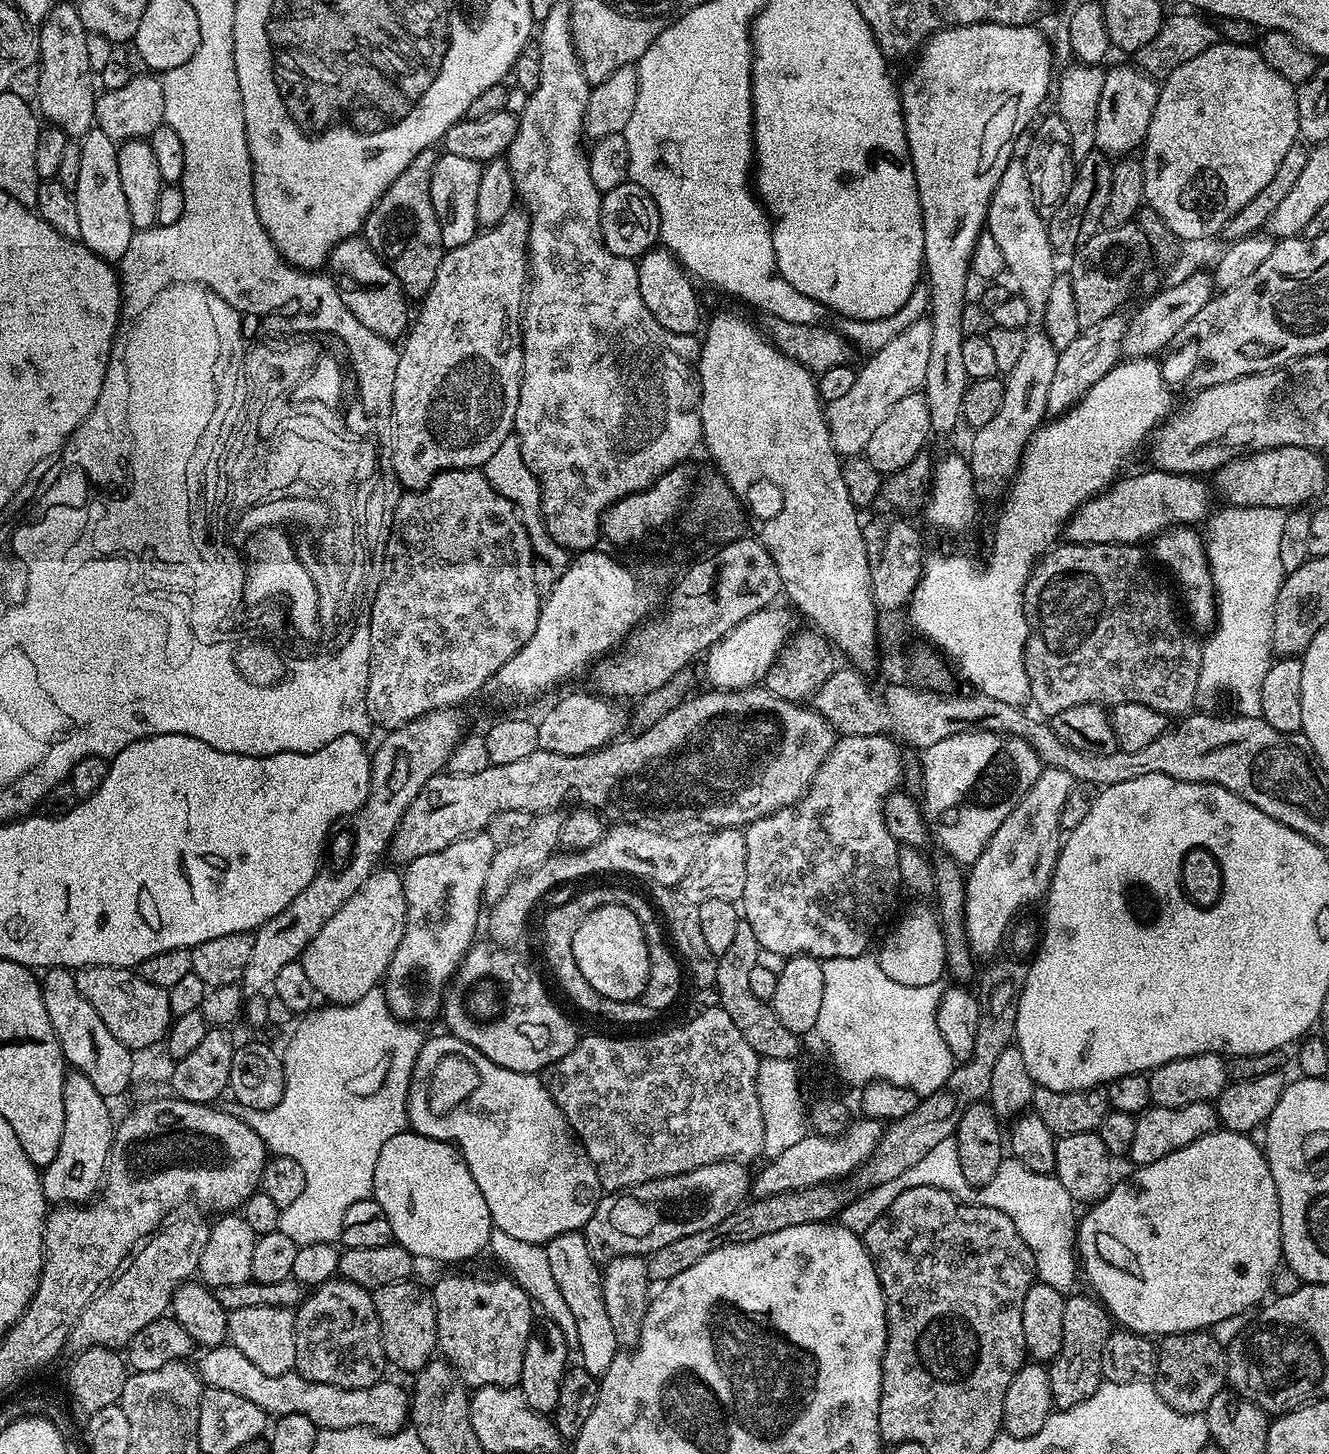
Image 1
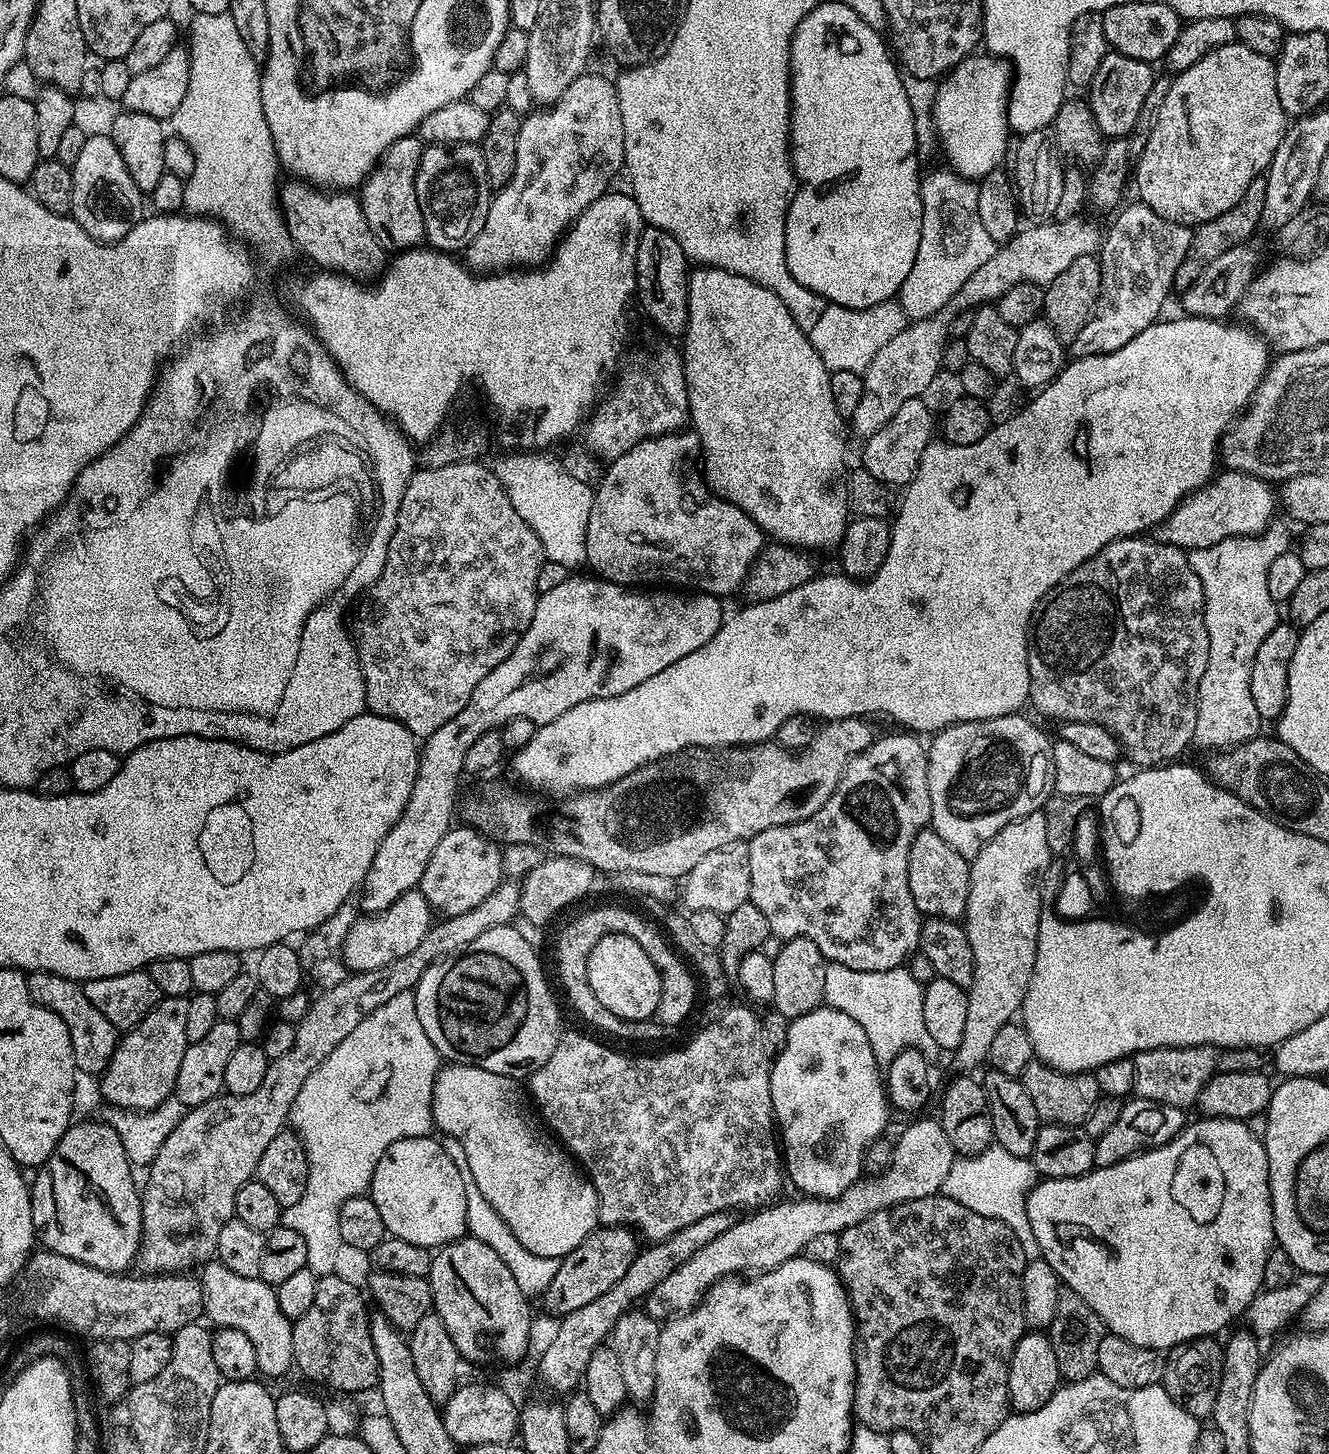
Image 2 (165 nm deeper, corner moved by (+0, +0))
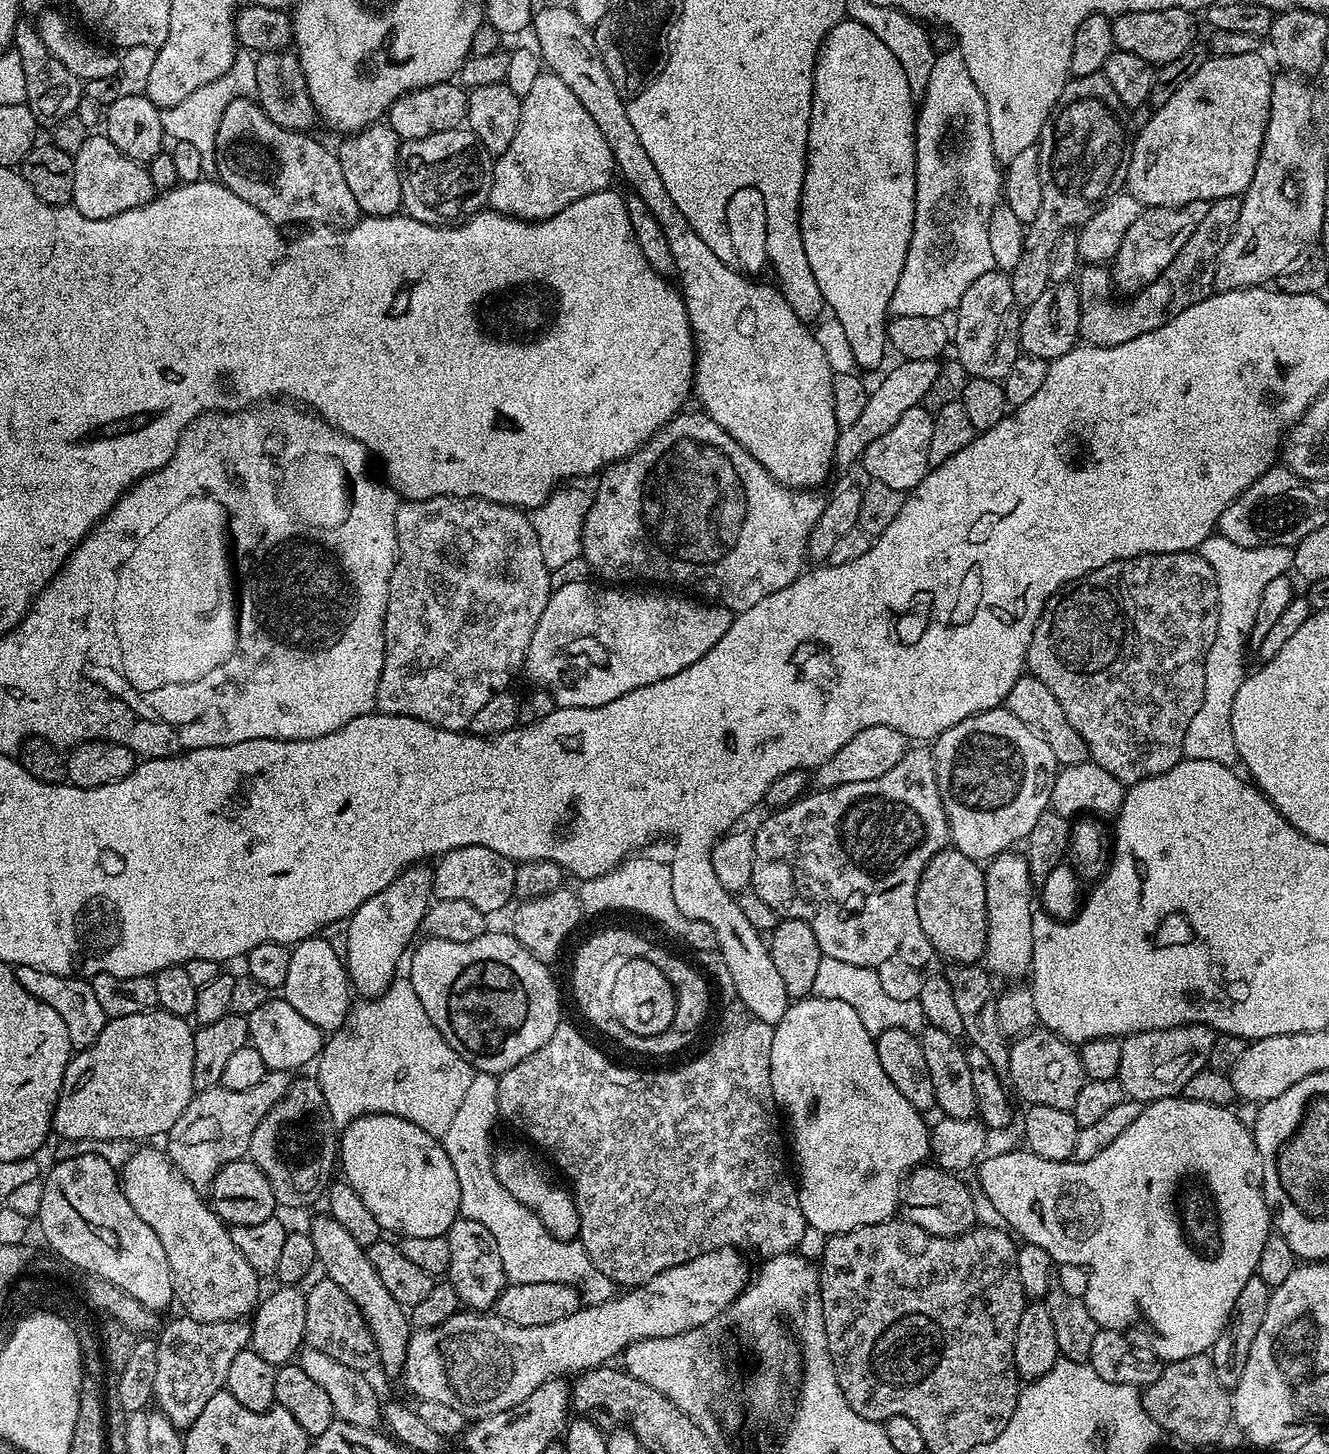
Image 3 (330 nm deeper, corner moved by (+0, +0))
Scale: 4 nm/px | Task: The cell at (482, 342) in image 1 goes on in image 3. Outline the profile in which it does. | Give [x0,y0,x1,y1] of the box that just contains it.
[487,74,616,220]

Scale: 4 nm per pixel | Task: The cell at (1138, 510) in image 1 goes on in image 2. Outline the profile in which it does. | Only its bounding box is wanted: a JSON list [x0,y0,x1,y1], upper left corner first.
[1156,470,1278,550]

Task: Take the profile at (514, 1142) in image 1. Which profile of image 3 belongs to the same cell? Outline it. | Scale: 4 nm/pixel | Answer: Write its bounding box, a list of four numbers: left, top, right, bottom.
[494,1147,580,1240]

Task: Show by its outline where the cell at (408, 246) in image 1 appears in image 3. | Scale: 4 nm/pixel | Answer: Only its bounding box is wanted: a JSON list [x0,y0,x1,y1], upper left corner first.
[338,122,402,216]

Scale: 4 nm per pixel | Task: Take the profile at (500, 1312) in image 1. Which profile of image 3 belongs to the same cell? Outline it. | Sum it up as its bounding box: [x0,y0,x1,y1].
[446,1218,506,1314]

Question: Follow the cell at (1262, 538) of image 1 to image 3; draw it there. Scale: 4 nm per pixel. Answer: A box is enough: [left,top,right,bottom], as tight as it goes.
[1183,534,1292,766]

